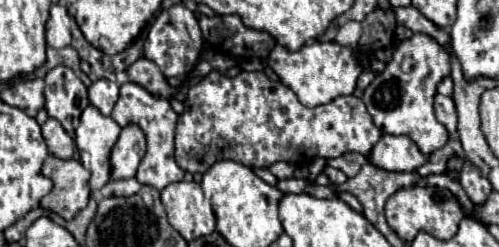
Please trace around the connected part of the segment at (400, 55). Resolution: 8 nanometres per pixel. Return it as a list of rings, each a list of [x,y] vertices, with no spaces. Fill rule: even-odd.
[[[415,34],[409,40],[399,42],[393,58],[387,62],[385,70],[365,88],[363,102],[371,114],[375,126],[385,134],[405,134],[409,136],[423,154],[431,154],[445,146],[449,132],[433,114],[433,98],[437,86],[451,72],[449,54],[429,36]]]

